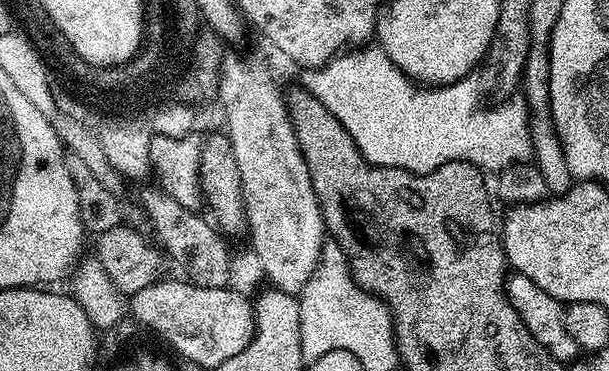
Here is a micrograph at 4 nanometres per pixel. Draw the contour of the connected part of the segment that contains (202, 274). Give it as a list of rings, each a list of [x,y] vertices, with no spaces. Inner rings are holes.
[[[154,184],[144,187],[139,192],[138,202],[142,205],[151,228],[154,229],[153,237],[157,245],[165,251],[169,261],[171,258],[186,273],[183,275],[189,281],[204,288],[220,288],[229,283],[232,250],[226,247],[227,239],[219,233],[209,217],[201,218],[203,215],[199,211],[184,208],[180,200],[176,200],[171,194],[165,194]]]

